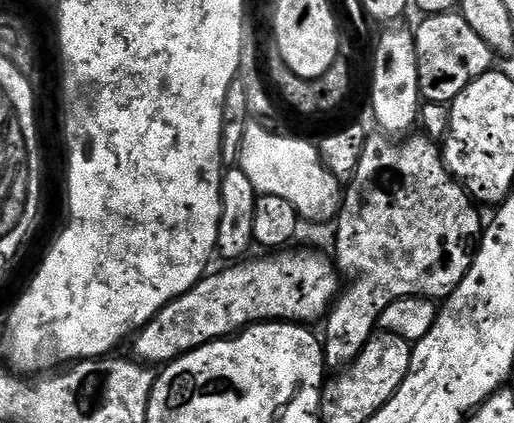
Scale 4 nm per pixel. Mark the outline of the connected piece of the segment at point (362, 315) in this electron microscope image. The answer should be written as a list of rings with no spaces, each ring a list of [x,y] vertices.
[[[382,133],[368,134],[365,145],[361,149],[361,161],[357,161],[357,169],[355,170],[353,181],[348,182],[345,190],[342,192],[341,206],[337,216],[339,228],[335,231],[335,255],[333,254],[333,262],[340,276],[346,280],[346,283],[342,290],[340,290],[335,302],[332,303],[330,311],[325,316],[327,328],[321,331],[323,357],[328,368],[335,367],[334,369],[342,369],[350,363],[354,363],[356,357],[361,353],[361,349],[365,349],[365,345],[371,340],[371,336],[376,334],[381,313],[385,309],[389,309],[389,305],[393,305],[393,301],[404,299],[405,297],[413,297],[414,295],[422,299],[442,301],[455,292],[457,285],[461,285],[465,273],[469,273],[471,260],[475,258],[477,244],[485,230],[484,220],[479,220],[478,210],[480,211],[480,208],[475,200],[468,195],[467,190],[452,179],[451,171],[443,163],[443,152],[436,140],[430,139],[429,136],[422,133],[408,134],[398,141],[392,138],[392,136]]]

